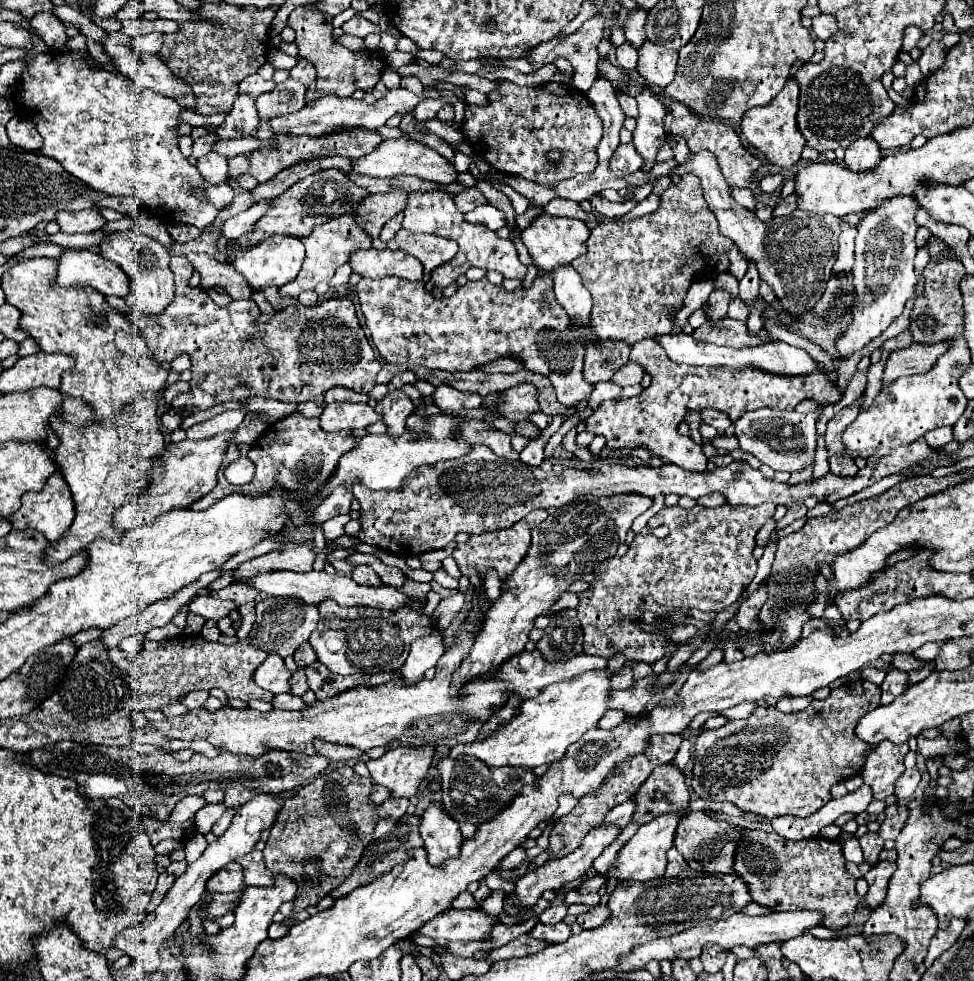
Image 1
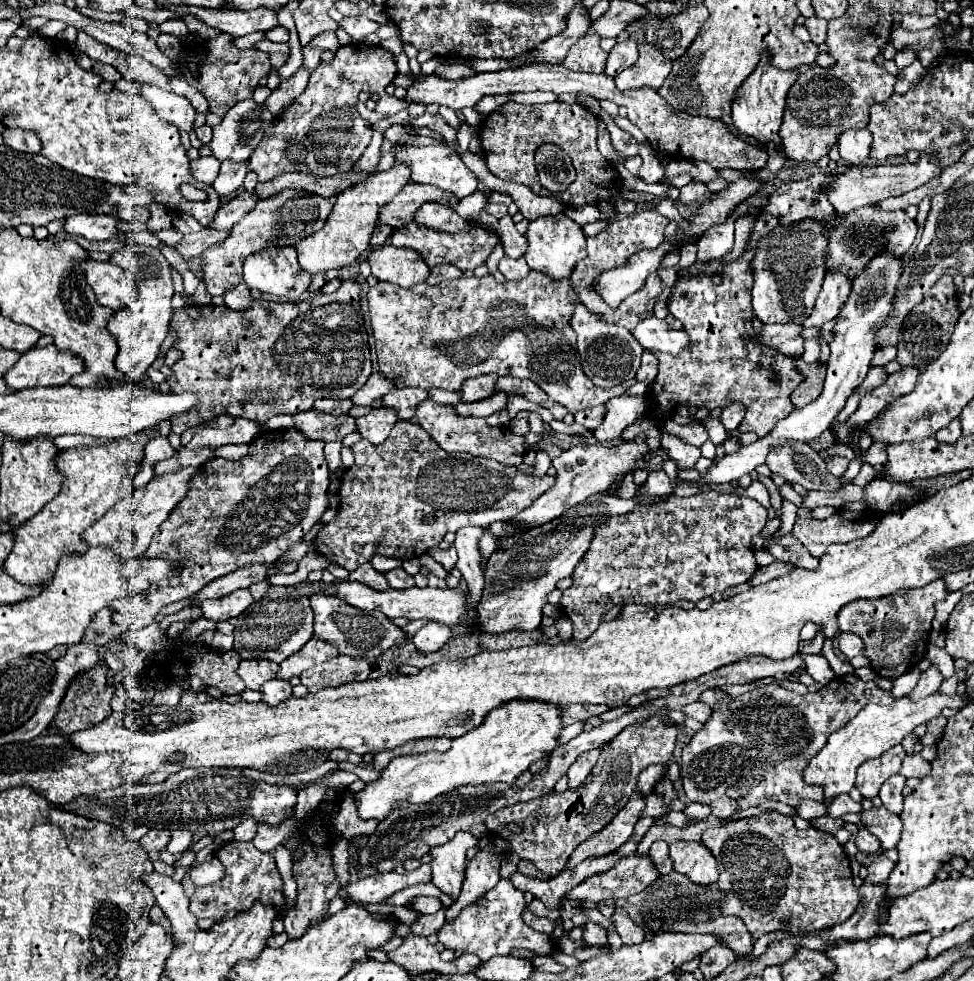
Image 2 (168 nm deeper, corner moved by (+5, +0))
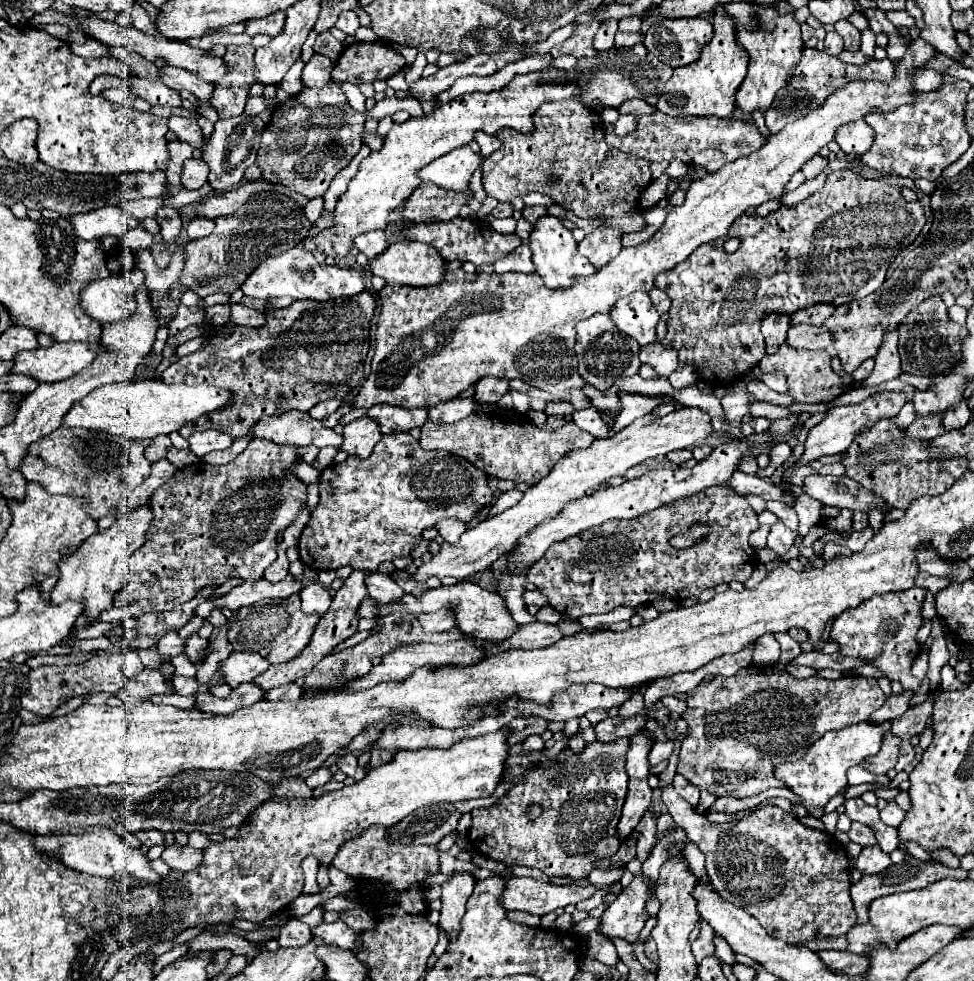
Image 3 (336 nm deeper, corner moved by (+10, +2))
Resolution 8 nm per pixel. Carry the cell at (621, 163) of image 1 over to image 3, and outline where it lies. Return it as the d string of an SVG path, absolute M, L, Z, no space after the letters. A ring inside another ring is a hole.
M619 116L619 120L613 124L613 130L615 130L615 134L625 136L625 134L633 132L635 126L637 126L637 116Z

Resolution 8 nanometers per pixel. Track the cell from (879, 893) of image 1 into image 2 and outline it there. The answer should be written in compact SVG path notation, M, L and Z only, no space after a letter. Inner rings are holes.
M880 854L870 866L868 866L868 876L866 876L866 882L868 884L884 884L890 876L894 868L894 862L890 862L884 854Z

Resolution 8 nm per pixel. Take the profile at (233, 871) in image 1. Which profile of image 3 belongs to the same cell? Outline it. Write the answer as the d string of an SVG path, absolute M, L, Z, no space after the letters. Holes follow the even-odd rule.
M179 844L167 846L165 852L161 854L161 860L165 860L173 870L181 870L181 872L195 870L201 864L201 858L203 858L203 850L195 850L191 846L179 846Z

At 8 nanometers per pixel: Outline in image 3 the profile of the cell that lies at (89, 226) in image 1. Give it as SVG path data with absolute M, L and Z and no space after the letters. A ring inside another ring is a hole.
M119 206L77 214L77 216L71 216L69 222L75 234L83 240L101 240L107 236L115 236L121 240L131 228L139 226L139 222L127 212L123 212L123 208Z

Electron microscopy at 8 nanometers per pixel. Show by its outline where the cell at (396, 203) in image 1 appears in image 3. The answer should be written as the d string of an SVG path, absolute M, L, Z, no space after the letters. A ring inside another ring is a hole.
M421 182L421 186L405 200L403 216L413 224L449 222L465 206L465 200L467 196L461 192L443 190L433 182Z

